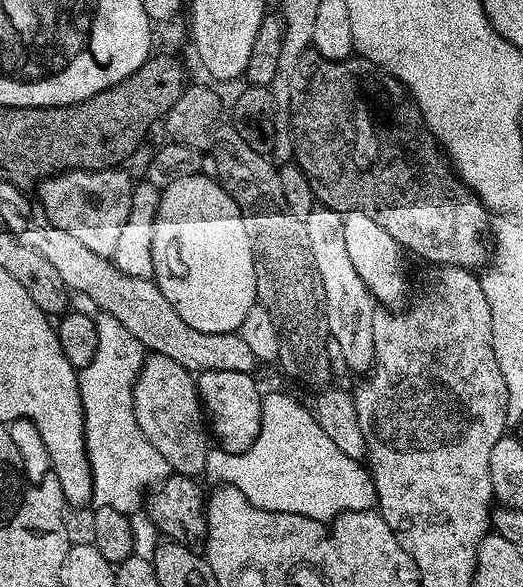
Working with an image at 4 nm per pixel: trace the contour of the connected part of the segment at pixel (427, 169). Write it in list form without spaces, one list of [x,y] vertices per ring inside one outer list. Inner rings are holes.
[[[310,49],[306,51],[305,56],[295,65],[295,73],[291,77],[291,101],[289,102],[289,121],[293,129],[293,154],[298,167],[303,169],[307,181],[311,181],[313,198],[320,206],[330,207],[333,211],[348,213],[358,211],[363,213],[363,217],[371,217],[382,229],[387,229],[391,237],[410,256],[418,255],[421,259],[426,259],[429,265],[438,267],[467,267],[470,269],[481,269],[486,266],[487,260],[491,255],[491,247],[488,242],[481,240],[481,234],[488,232],[491,227],[491,216],[481,203],[481,199],[469,188],[462,179],[457,176],[453,170],[449,156],[443,150],[442,144],[438,143],[433,135],[430,124],[423,121],[421,116],[422,108],[418,107],[412,99],[409,98],[409,92],[401,84],[401,80],[396,79],[394,75],[388,75],[382,67],[364,57],[350,57],[341,59],[336,63],[327,57],[317,54]]]

